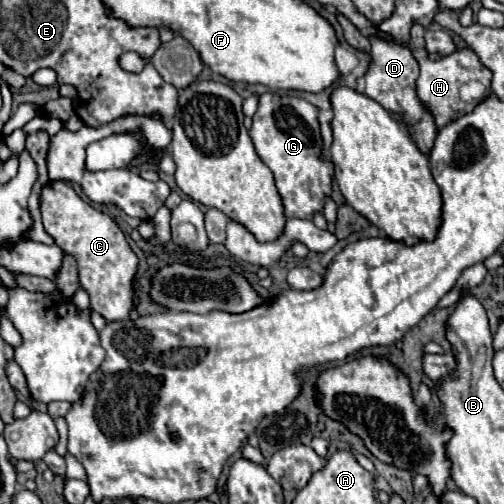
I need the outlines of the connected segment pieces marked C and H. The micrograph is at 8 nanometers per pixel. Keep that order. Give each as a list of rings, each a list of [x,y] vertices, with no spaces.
[[[50,181],[42,189],[42,223],[56,245],[74,255],[80,271],[80,285],[90,295],[92,311],[100,313],[106,321],[124,321],[134,309],[134,277],[138,271],[138,257],[130,249],[120,227],[106,213],[97,211],[82,201],[76,191],[64,181]]]
[[[414,23],[410,35],[408,47],[414,53],[414,57],[418,59],[418,63],[420,63],[420,77],[416,81],[418,99],[422,101],[422,105],[426,107],[426,111],[432,113],[436,127],[442,129],[444,125],[460,119],[460,115],[468,115],[474,109],[474,105],[464,103],[460,99],[460,87],[464,83],[468,83],[468,81],[474,81],[474,79],[480,81],[480,83],[484,83],[484,87],[490,87],[492,71],[480,63],[480,57],[470,47],[456,49],[452,55],[444,55],[444,57],[432,61],[432,59],[428,59],[428,53],[424,49],[424,37],[422,37],[424,35],[424,27],[418,23]]]

